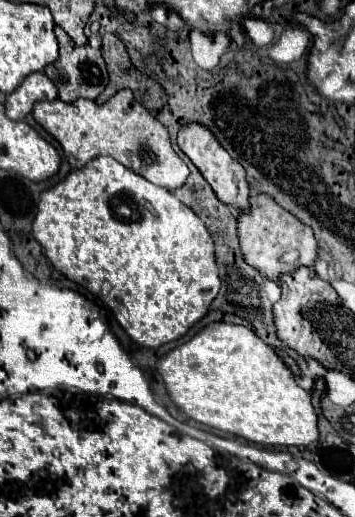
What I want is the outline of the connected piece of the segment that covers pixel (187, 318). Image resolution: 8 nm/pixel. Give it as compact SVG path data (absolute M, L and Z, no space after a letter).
M110 156L92 158L82 170L72 170L62 182L44 190L40 194L38 214L32 224L32 234L42 244L44 252L46 252L48 260L54 264L54 268L60 270L66 278L70 278L70 280L78 282L80 286L84 286L86 290L90 290L94 296L98 296L112 310L114 318L120 322L120 326L126 330L126 334L134 342L138 342L140 346L146 346L146 348L158 348L162 344L168 344L168 342L184 336L190 330L190 326L196 324L208 312L210 302L216 298L216 294L220 290L218 266L216 266L216 258L214 258L214 244L212 244L212 238L210 238L206 226L202 224L202 220L188 206L184 206L170 190L148 182L146 178L134 174L130 168L122 166L118 160L114 160Z

